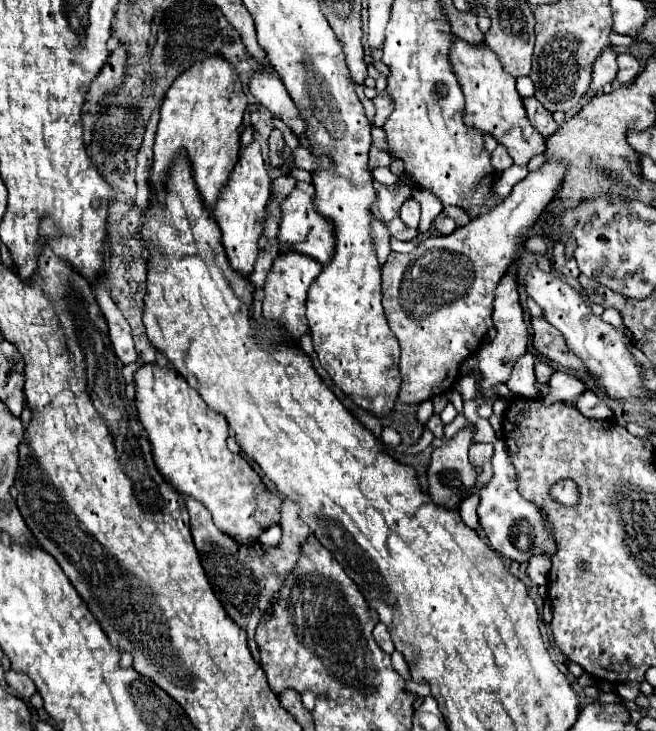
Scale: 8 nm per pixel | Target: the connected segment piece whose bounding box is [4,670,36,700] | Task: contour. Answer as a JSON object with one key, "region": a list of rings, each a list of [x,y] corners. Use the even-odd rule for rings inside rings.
{"region":[[[8,670],[8,672],[4,674],[4,678],[6,678],[8,686],[14,688],[22,698],[28,700],[32,694],[36,694],[36,686],[34,686],[34,682],[32,682],[26,674],[20,674],[20,672],[14,672],[14,670]]]}

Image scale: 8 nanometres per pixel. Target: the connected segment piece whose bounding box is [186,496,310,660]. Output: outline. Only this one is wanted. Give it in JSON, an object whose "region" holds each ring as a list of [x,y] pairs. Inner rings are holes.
{"region":[[[188,496],[186,500],[188,512],[190,512],[190,526],[192,526],[192,538],[196,544],[196,550],[200,554],[200,562],[204,566],[204,572],[208,576],[208,582],[212,584],[212,590],[216,598],[222,602],[224,610],[228,616],[248,634],[248,648],[252,652],[252,658],[258,660],[258,646],[254,642],[254,630],[280,590],[282,580],[286,578],[288,572],[294,570],[296,558],[300,554],[300,544],[308,538],[310,528],[300,520],[298,516],[298,504],[292,500],[282,500],[282,518],[280,518],[280,528],[282,528],[282,540],[276,548],[252,548],[238,544],[232,540],[232,536],[226,536],[216,528],[212,522],[212,514],[200,504],[198,500],[192,500]]]}

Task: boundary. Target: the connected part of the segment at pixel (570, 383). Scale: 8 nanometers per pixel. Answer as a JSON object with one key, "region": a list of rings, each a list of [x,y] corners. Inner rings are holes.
{"region":[[[556,370],[556,372],[552,374],[552,378],[550,378],[550,394],[548,394],[548,398],[544,400],[544,404],[550,406],[550,404],[554,404],[556,400],[562,400],[562,402],[572,404],[584,390],[586,390],[586,386],[584,386],[582,380],[578,380],[578,378],[572,376],[572,374],[566,374],[566,372],[562,372],[562,370]]]}

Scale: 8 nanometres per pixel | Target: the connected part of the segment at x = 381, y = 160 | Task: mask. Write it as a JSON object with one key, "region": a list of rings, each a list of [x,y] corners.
{"region":[[[372,146],[370,148],[370,160],[368,160],[368,168],[370,168],[370,172],[374,170],[374,168],[378,168],[378,166],[390,166],[390,156],[386,154],[386,152],[382,152],[382,150],[378,150],[376,146]]]}

